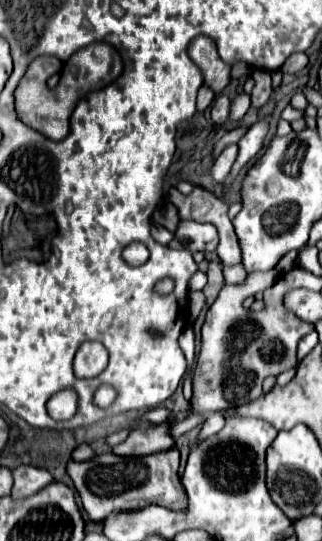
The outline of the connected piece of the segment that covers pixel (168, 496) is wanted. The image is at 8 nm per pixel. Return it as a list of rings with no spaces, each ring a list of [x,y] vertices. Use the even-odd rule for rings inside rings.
[[[163,450],[141,458],[121,458],[113,452],[99,454],[97,458],[67,464],[67,472],[75,490],[81,496],[81,504],[91,520],[99,522],[113,512],[133,512],[149,504],[159,504],[169,510],[183,510],[187,506],[187,494],[179,478],[179,450]]]

